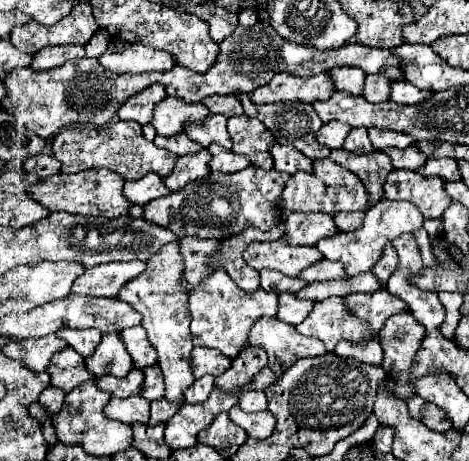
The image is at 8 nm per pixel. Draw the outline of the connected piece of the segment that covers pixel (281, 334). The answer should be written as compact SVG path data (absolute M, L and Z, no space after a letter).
M278 318L256 320L248 340L248 344L264 346L268 352L268 366L276 376L282 376L300 358L314 358L326 352L320 340L300 336L292 324L284 324Z

